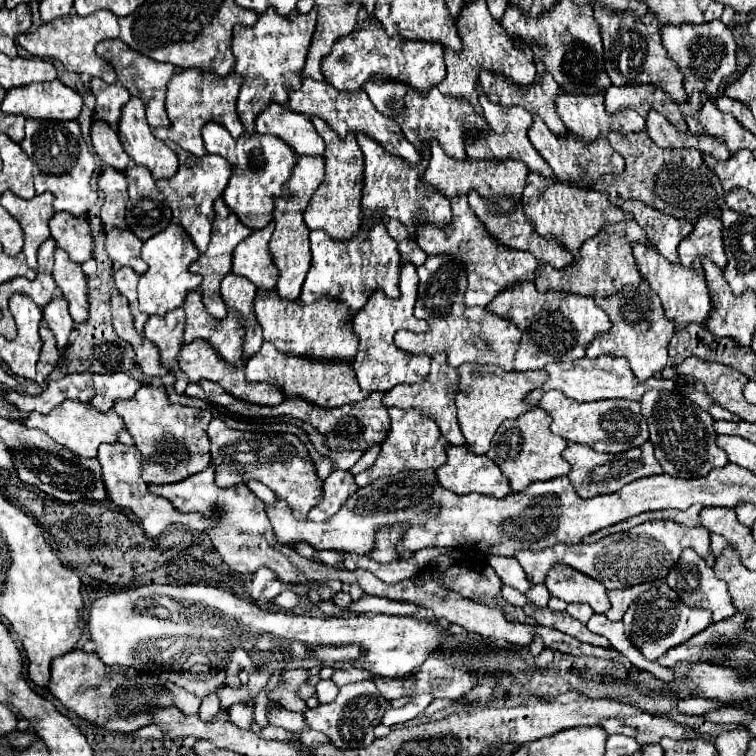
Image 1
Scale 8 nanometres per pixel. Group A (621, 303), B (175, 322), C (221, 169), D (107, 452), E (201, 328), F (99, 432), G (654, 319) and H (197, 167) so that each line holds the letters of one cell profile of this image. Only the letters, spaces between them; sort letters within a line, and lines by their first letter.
A G
B
C H
D
E
F

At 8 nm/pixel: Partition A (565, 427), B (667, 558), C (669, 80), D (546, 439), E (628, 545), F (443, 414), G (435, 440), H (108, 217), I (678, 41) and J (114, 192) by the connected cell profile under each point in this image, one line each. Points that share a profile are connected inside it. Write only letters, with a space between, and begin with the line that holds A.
A
B E
C
D
F
G
H J
I

